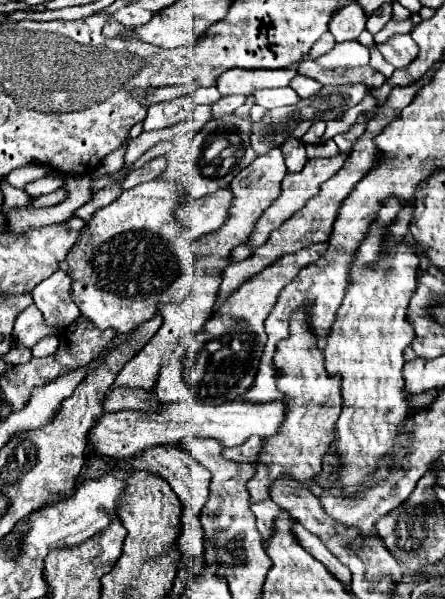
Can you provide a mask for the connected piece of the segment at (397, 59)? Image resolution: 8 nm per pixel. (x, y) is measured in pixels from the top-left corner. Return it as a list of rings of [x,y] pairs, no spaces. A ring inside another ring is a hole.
[[[394,34],[384,44],[378,44],[378,50],[394,68],[404,68],[418,54],[418,44],[410,34]]]

